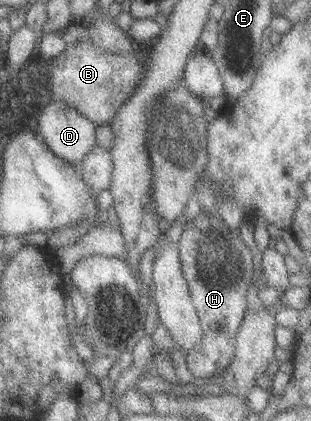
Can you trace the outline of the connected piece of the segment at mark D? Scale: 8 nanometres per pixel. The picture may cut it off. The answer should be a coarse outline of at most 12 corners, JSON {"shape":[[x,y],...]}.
{"shape":[[49,103],[35,134],[65,164],[78,167],[96,125],[64,103]]}

